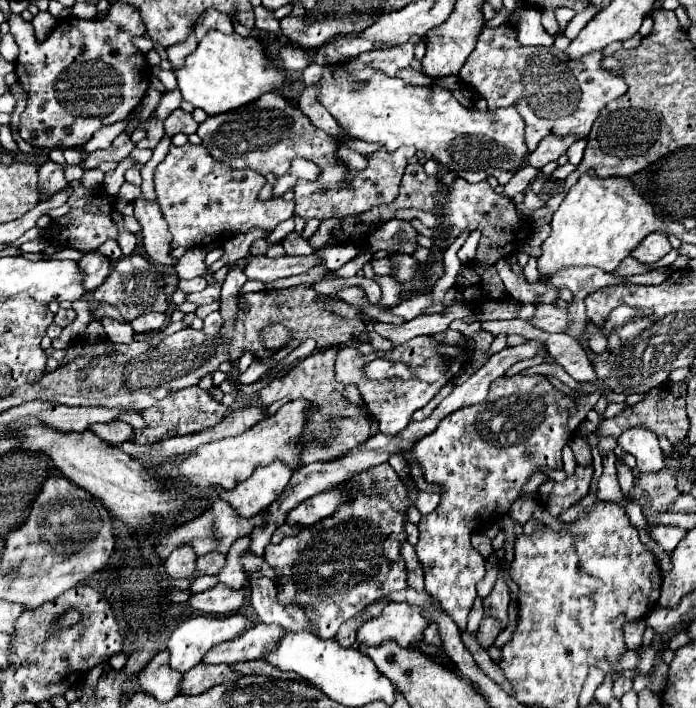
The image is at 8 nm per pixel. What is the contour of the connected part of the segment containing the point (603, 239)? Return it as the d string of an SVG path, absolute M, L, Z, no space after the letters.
M592 171L582 175L576 185L570 187L558 211L552 217L552 233L542 245L542 257L538 259L540 273L554 273L560 265L596 265L602 271L614 271L622 259L626 259L632 249L650 233L664 227L664 223L656 217L654 207L644 199L644 195L636 189L636 185L622 177L612 179L596 179Z

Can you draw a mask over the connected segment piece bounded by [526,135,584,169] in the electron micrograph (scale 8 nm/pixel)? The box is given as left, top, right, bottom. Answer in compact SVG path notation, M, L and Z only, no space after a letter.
M546 135L538 149L532 151L528 157L526 157L526 163L532 165L532 167L544 167L546 163L550 161L556 161L560 155L564 155L568 151L568 147L578 141L578 139L584 139L580 135L566 135L566 137L558 137L558 135Z

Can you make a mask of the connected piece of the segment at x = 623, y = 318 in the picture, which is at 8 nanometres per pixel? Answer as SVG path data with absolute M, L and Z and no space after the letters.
M624 305L624 307L616 307L616 309L612 311L612 315L610 315L608 323L604 325L602 333L606 335L606 333L610 333L612 329L616 329L616 327L622 327L624 323L628 323L628 321L632 319L632 315L634 315L634 313L636 313L636 309L628 307L628 305Z

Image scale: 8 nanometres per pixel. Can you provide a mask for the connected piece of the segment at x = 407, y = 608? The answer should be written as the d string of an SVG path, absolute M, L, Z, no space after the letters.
M390 603L384 607L378 619L362 625L358 631L358 643L376 647L386 639L394 639L400 647L412 647L412 643L420 643L424 627L428 627L428 621L420 615L420 607L412 607L408 603Z

